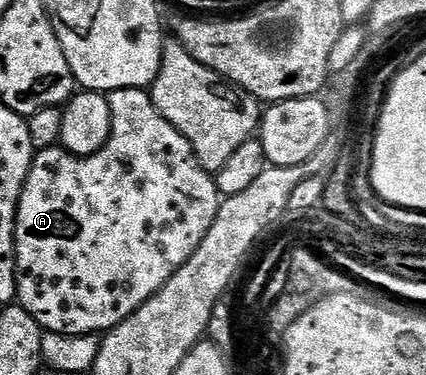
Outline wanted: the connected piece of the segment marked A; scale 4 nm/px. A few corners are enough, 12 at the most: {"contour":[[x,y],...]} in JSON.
{"contour":[[139,87],[93,155],[37,151],[16,302],[118,327],[223,202]]}

